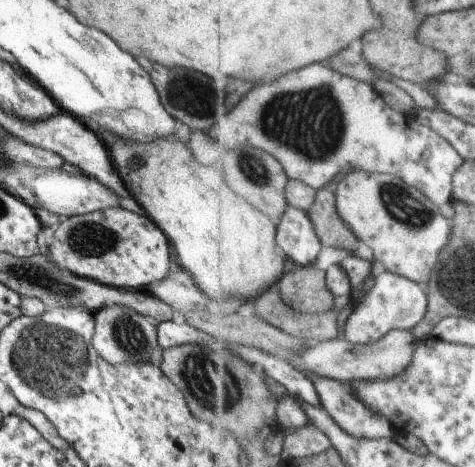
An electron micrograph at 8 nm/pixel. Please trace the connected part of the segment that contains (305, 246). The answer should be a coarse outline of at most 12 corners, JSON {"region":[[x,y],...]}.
{"region":[[287,203],[276,239],[297,265],[313,264],[322,242],[308,213]]}

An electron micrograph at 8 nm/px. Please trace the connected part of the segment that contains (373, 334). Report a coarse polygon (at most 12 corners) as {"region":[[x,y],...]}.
{"region":[[377,268],[344,340],[377,342],[427,314],[426,286]]}

